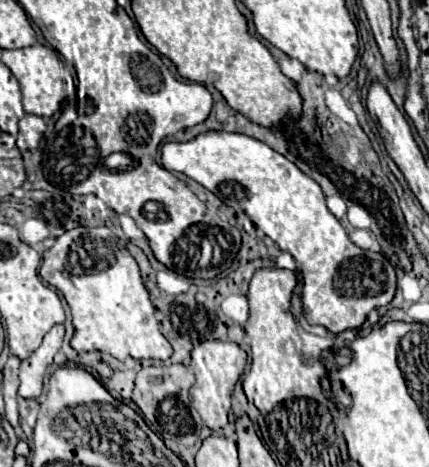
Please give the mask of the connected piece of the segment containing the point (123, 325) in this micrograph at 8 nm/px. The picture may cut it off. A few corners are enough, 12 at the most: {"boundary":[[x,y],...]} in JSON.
{"boundary":[[78,226],[40,276],[74,350],[170,360],[140,268],[110,228]]}

